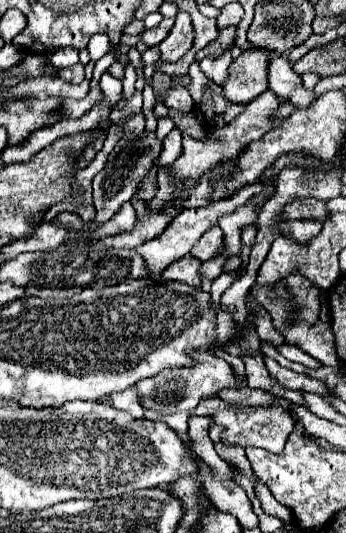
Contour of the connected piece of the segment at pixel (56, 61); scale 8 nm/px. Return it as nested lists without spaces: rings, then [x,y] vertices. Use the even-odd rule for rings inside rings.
[[[57,48],[55,52],[49,54],[49,62],[55,68],[71,68],[73,64],[79,62],[79,52],[75,48]]]

